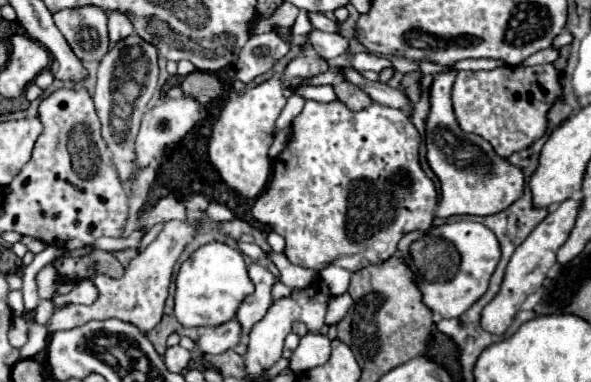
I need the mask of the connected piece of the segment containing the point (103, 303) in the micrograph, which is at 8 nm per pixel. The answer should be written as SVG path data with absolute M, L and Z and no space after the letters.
M182 220L166 222L162 232L156 236L156 240L144 252L138 252L138 256L130 262L130 266L126 268L126 274L122 278L114 280L104 274L96 274L92 278L92 282L96 284L96 288L100 292L100 296L94 304L68 306L64 310L54 312L52 318L48 320L46 328L50 332L56 332L56 330L68 330L68 328L80 326L88 320L118 318L122 322L130 322L130 324L138 326L144 334L150 332L162 320L162 310L164 310L164 302L168 296L168 284L170 284L170 276L172 276L172 266L194 236L196 236L196 226L192 222L182 222Z

